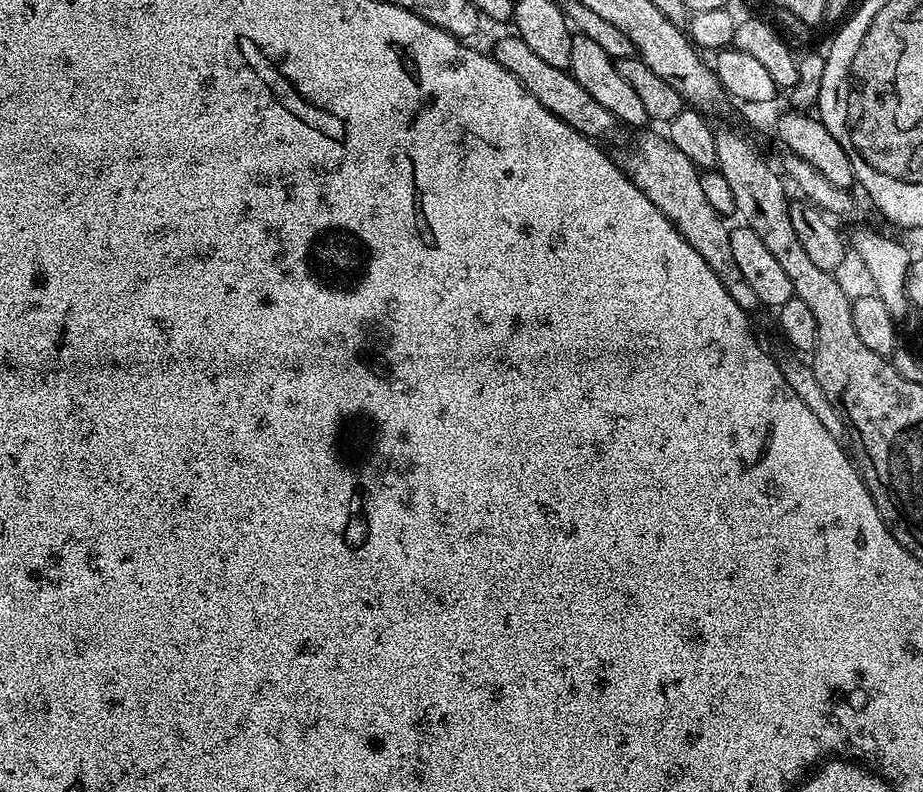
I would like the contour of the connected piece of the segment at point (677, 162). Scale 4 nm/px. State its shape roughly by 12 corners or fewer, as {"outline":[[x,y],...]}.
{"outline":[[648,131],[622,160],[744,312],[761,307],[738,270],[701,169]]}

